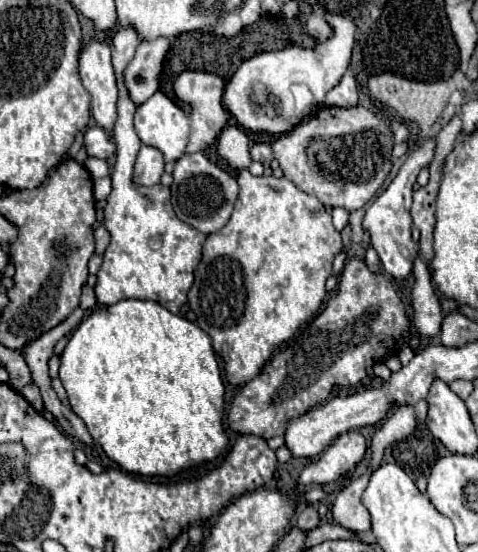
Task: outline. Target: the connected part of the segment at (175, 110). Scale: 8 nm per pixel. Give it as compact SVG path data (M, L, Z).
M156 91L142 107L136 109L136 115L134 115L134 127L136 127L136 133L140 137L140 141L144 145L150 145L150 147L156 147L162 155L164 155L164 161L170 163L170 161L178 161L184 153L186 153L186 143L188 143L188 131L190 131L190 125L188 125L188 117L186 113L174 105L164 93Z

